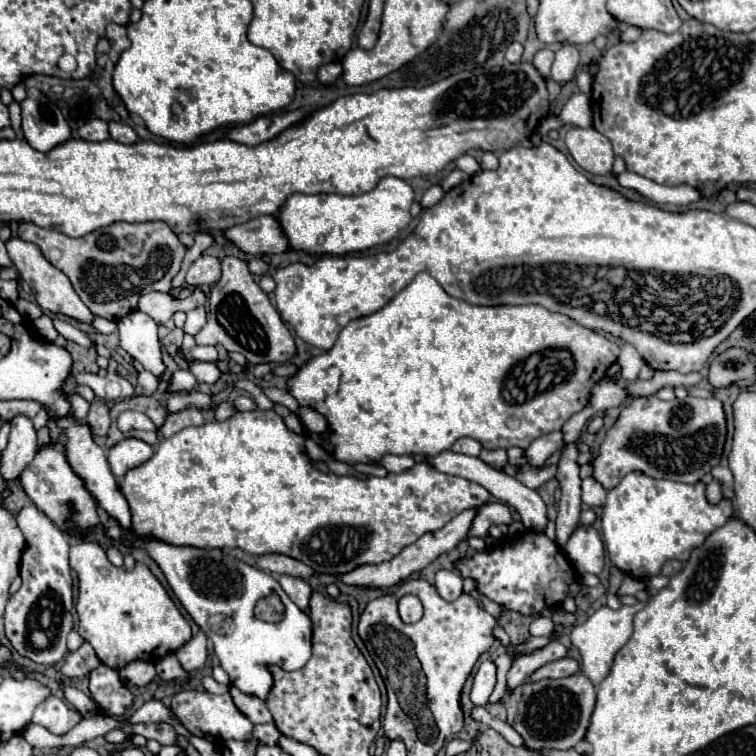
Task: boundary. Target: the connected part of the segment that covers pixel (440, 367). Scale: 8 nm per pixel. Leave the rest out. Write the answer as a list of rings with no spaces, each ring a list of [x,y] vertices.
[[[418,273],[414,281],[402,289],[386,307],[380,311],[350,321],[336,341],[336,345],[330,351],[324,351],[322,355],[316,355],[310,359],[292,379],[290,379],[290,393],[298,399],[300,405],[310,405],[316,411],[320,411],[328,419],[328,435],[322,435],[334,445],[334,457],[338,461],[344,461],[348,465],[354,463],[372,463],[378,461],[386,453],[394,455],[436,455],[452,447],[454,441],[462,437],[472,437],[482,443],[486,449],[510,449],[520,447],[526,449],[534,439],[552,433],[556,429],[562,429],[562,425],[578,411],[582,411],[588,405],[592,387],[606,377],[608,367],[616,361],[620,355],[620,347],[614,341],[608,341],[604,335],[578,325],[568,315],[552,313],[544,309],[542,305],[496,305],[496,307],[484,307],[484,305],[470,305],[462,299],[456,299],[448,295],[440,283],[428,275]]]

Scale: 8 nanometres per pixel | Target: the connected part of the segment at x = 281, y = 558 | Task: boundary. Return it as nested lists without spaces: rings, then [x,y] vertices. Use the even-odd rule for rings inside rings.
[[[272,553],[272,555],[260,555],[260,557],[254,557],[256,559],[256,565],[262,569],[262,571],[270,571],[270,573],[276,573],[276,575],[294,575],[294,577],[302,577],[302,579],[308,579],[312,577],[312,569],[304,563],[300,563],[298,559],[292,559],[288,555],[280,555],[280,553]]]

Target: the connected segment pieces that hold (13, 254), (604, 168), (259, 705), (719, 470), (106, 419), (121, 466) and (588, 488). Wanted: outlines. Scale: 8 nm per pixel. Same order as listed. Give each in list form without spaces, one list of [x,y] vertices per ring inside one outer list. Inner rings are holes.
[[[10,237],[6,241],[6,251],[16,267],[16,271],[20,273],[20,277],[24,281],[32,281],[32,291],[34,291],[34,297],[36,297],[36,303],[44,309],[44,311],[50,311],[50,313],[62,313],[62,315],[68,315],[72,319],[78,319],[78,321],[86,321],[86,323],[92,323],[92,313],[90,309],[80,301],[80,297],[76,295],[76,291],[72,289],[72,283],[68,281],[68,277],[56,269],[42,253],[42,249],[34,243],[28,243],[28,241],[22,241],[20,237]]]
[[[572,127],[566,133],[566,147],[572,155],[572,159],[588,173],[594,175],[606,175],[612,173],[614,163],[614,151],[602,133],[598,133],[594,127]]]
[[[230,687],[230,695],[232,695],[232,701],[238,707],[238,711],[244,713],[254,725],[256,723],[272,723],[272,715],[262,699],[240,693],[240,689],[236,689],[236,687]]]
[[[716,465],[710,473],[712,473],[712,477],[716,477],[718,481],[724,481],[724,497],[732,497],[732,495],[734,495],[734,489],[732,489],[732,473],[730,473],[730,469]]]
[[[94,401],[90,405],[90,413],[88,413],[88,425],[92,427],[92,431],[100,437],[104,437],[108,433],[110,427],[110,411],[106,407],[104,401]]]
[[[124,439],[108,451],[108,463],[116,479],[122,479],[126,471],[146,463],[154,455],[154,449],[140,439]]]
[[[588,477],[588,479],[582,481],[582,501],[588,507],[600,507],[600,505],[604,505],[606,493],[608,491],[594,477]]]

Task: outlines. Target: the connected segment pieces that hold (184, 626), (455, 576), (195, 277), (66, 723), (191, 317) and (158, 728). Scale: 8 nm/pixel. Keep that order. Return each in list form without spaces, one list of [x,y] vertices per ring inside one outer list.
[[[82,541],[80,545],[72,545],[70,549],[70,567],[78,573],[78,633],[84,641],[88,641],[100,661],[112,669],[122,669],[130,661],[148,661],[158,663],[162,657],[178,651],[190,637],[190,623],[180,615],[178,607],[172,603],[166,589],[152,575],[152,571],[144,563],[136,563],[134,569],[114,567],[104,549],[94,541]]]
[[[440,569],[436,573],[436,589],[446,601],[454,601],[462,595],[462,577],[458,571]]]
[[[202,255],[198,257],[188,273],[186,273],[186,283],[200,287],[200,285],[212,285],[220,279],[220,261],[212,255]]]
[[[50,695],[36,707],[32,723],[46,727],[54,735],[64,735],[74,725],[78,725],[80,719],[82,719],[82,715],[78,711],[72,711],[70,707],[66,707],[66,703],[62,699]]]
[[[196,307],[194,311],[190,311],[186,315],[188,315],[188,319],[186,319],[182,329],[184,329],[184,333],[196,335],[204,327],[204,323],[206,323],[206,309],[204,307]]]
[[[138,723],[132,725],[134,733],[144,735],[146,739],[156,739],[162,745],[174,745],[176,743],[176,731],[170,723]]]

